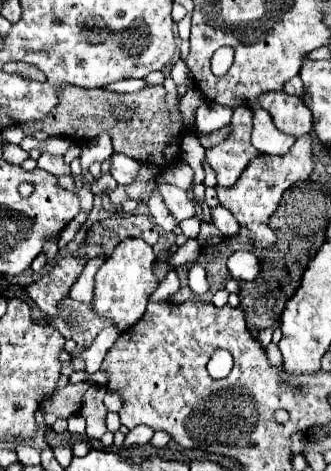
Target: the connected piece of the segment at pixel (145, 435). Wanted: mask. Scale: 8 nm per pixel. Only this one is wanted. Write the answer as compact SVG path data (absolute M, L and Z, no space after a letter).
M138 425L138 427L134 427L134 429L128 431L124 445L126 445L126 447L130 447L130 445L144 445L144 443L150 441L152 433L154 433L154 431L152 431L150 427L146 427L146 425Z

